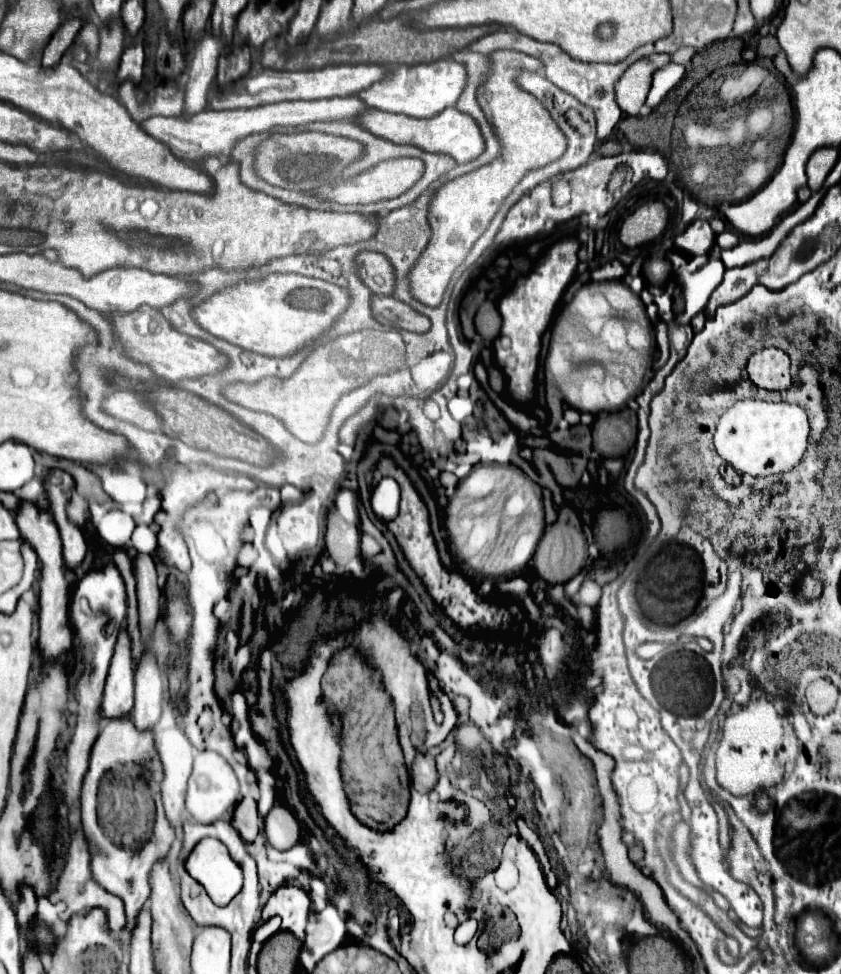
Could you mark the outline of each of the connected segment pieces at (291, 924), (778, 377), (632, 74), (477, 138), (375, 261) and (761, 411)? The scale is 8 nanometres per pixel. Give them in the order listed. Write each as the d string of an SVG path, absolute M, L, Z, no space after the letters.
M294 884L280 886L268 898L260 922L266 922L272 916L280 916L282 918L280 928L290 930L302 938L304 928L308 924L308 912L310 912L310 896L306 890Z
M764 348L748 360L750 380L764 390L788 390L792 386L790 358L780 348Z
M652 54L650 58L644 58L626 70L616 86L616 98L622 112L628 116L640 116L644 112L654 72L668 66L670 62L670 54Z
M370 110L370 114L364 114L358 120L360 126L366 126L372 134L378 134L380 138L390 138L390 142L402 142L402 144L414 144L422 150L450 154L458 164L476 160L484 150L486 142L482 136L482 130L478 122L470 114L464 114L460 110L444 110L438 114L438 118L410 118L404 114L390 114L382 110Z
M362 252L358 256L360 278L378 296L392 296L396 288L396 274L390 260L378 252Z
M742 400L728 408L714 432L718 454L740 474L770 476L784 474L800 464L808 448L810 424L804 408L788 402Z

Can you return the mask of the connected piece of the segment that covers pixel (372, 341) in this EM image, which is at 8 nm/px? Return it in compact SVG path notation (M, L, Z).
M362 330L356 334L318 342L306 362L288 380L266 378L258 384L232 384L224 390L226 398L246 406L274 414L302 442L314 444L328 428L330 412L342 394L364 386L378 374L388 374L406 366L406 344L396 330Z

